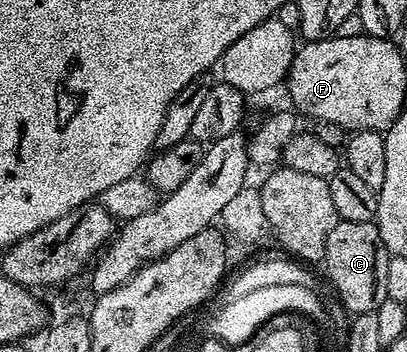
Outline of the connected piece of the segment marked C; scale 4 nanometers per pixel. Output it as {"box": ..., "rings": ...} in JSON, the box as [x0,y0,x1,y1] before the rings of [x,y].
{"box":[323,221,389,315],"rings":[[[338,221],[327,237],[327,249],[323,260],[324,274],[337,290],[346,311],[353,315],[362,315],[368,311],[377,311],[379,305],[389,298],[387,293],[387,261],[389,250],[379,237],[376,222]]]}

